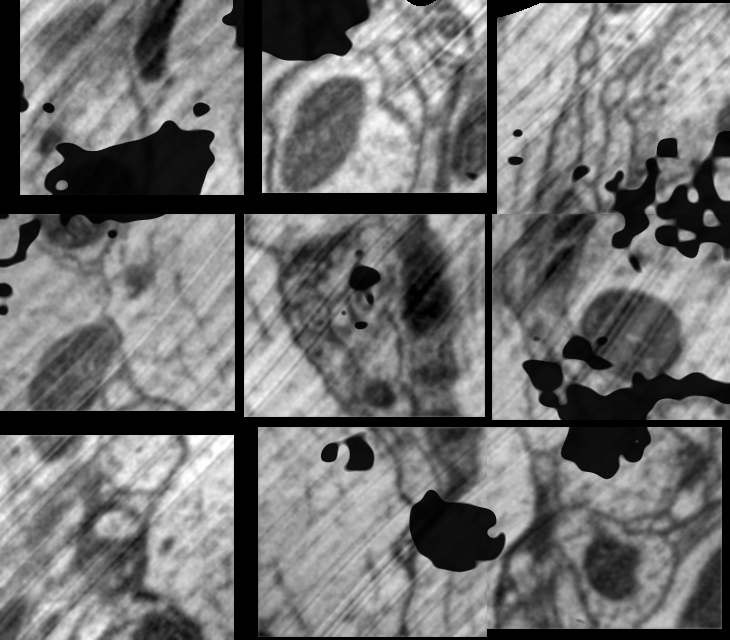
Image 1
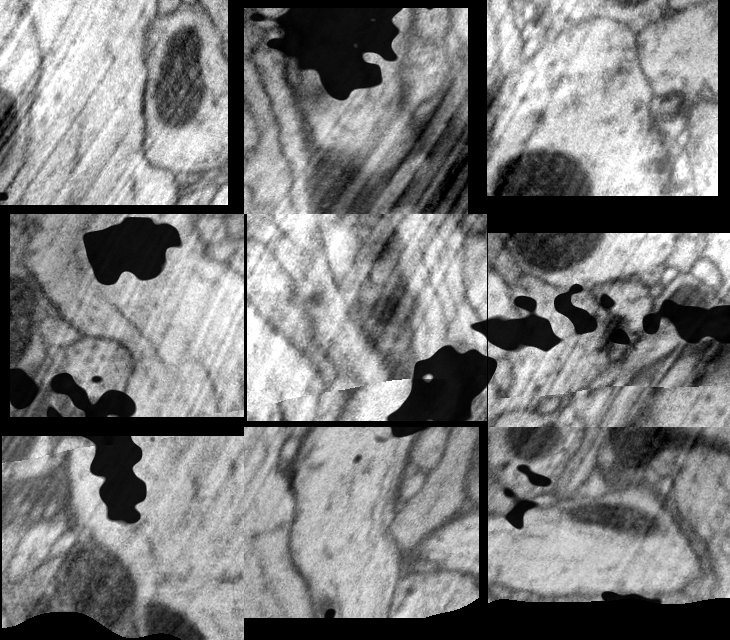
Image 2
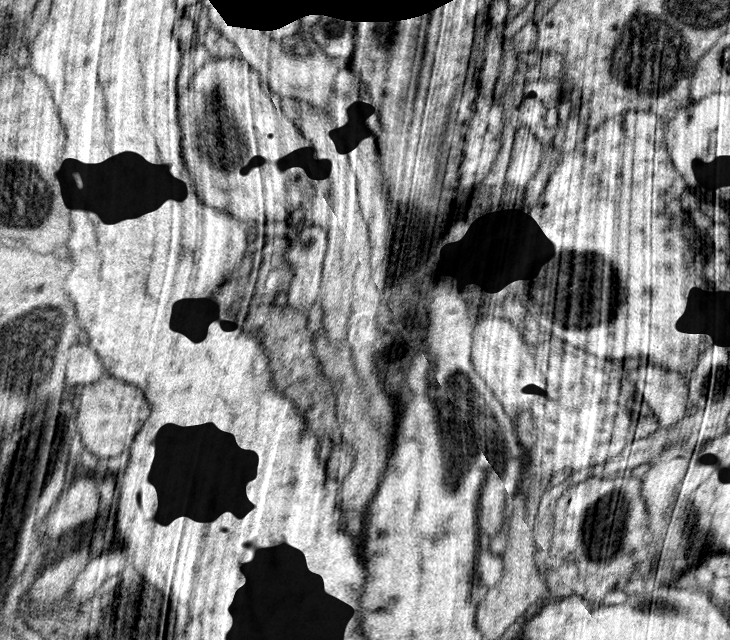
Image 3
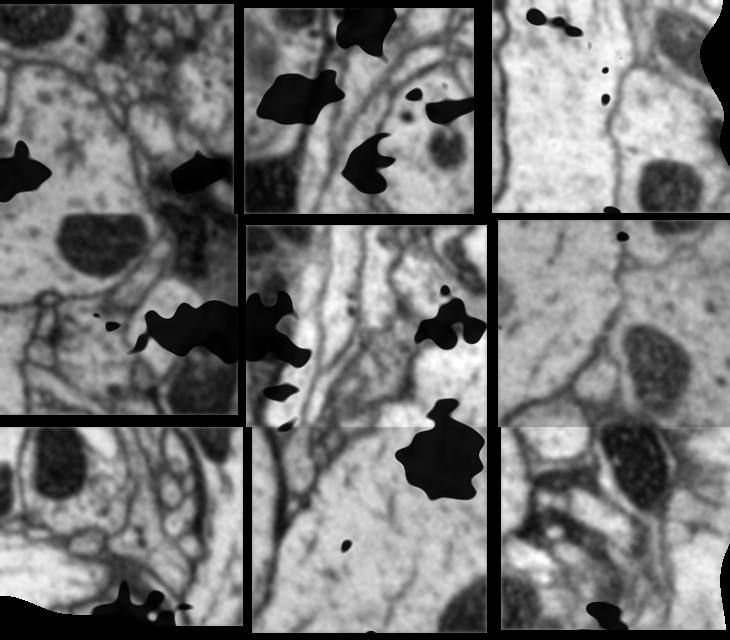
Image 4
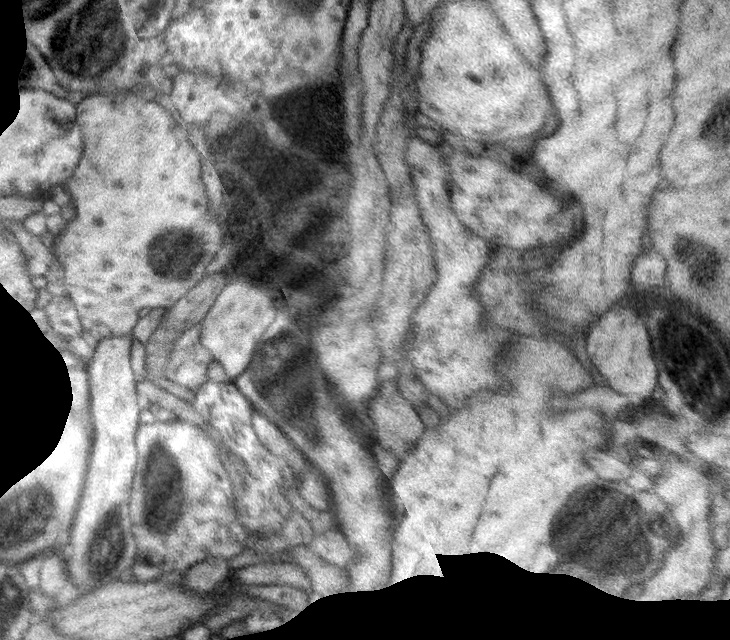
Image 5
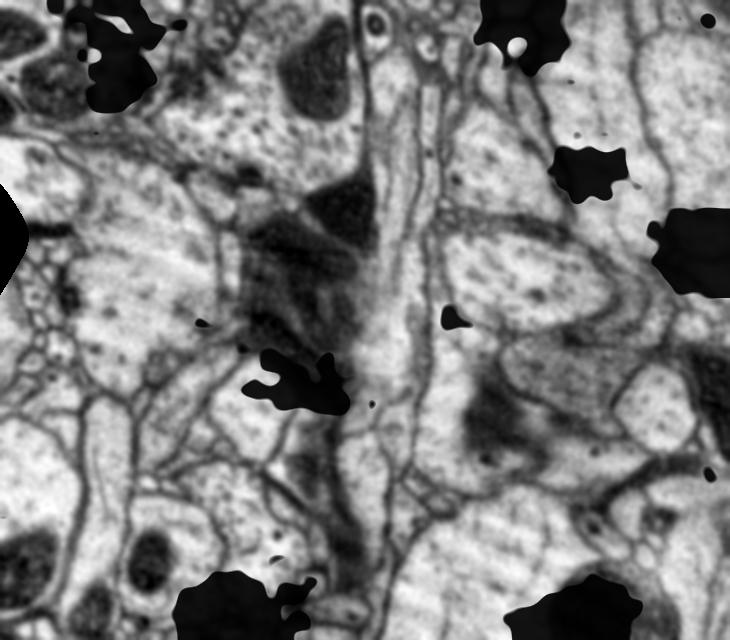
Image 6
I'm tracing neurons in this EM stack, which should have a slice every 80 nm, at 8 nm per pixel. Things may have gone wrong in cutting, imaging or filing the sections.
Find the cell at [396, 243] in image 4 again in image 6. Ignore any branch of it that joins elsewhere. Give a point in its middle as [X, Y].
[472, 438]

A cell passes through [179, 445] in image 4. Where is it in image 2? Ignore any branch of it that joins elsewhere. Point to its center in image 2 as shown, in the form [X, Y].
[428, 450]

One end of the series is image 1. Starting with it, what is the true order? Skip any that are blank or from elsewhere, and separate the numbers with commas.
1, 2, 3, 4, 5, 6

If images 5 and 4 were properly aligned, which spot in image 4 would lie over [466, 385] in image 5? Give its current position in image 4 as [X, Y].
[361, 436]

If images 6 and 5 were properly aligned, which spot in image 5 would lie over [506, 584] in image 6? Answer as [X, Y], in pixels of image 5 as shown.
[501, 509]

